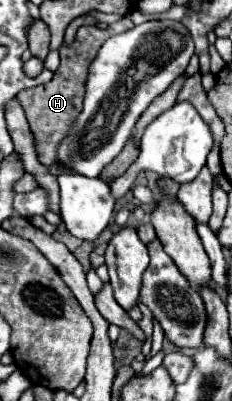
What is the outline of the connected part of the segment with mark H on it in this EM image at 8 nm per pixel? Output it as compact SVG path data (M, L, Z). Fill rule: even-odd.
M125 16L119 22L111 24L107 30L101 30L97 26L81 26L77 30L75 42L71 46L61 46L59 54L61 54L61 64L55 70L53 78L47 84L35 86L35 88L27 88L21 90L17 94L17 100L21 102L31 132L35 136L35 146L37 146L37 154L39 154L39 162L41 164L53 164L57 160L57 148L63 142L63 138L67 138L67 134L71 132L75 118L81 114L83 110L83 96L85 96L85 86L87 86L87 76L89 76L89 64L95 60L99 48L103 46L103 42L115 34L121 34L125 30L131 30L135 24Z

